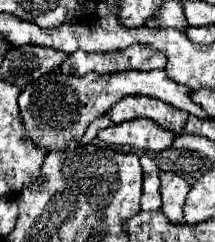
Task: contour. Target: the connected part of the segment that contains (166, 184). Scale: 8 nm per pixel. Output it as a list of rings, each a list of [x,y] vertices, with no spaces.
[[[162,172],[162,210],[168,212],[168,220],[174,224],[184,224],[182,216],[182,206],[186,200],[186,194],[190,192],[190,184],[178,176],[176,172]]]

